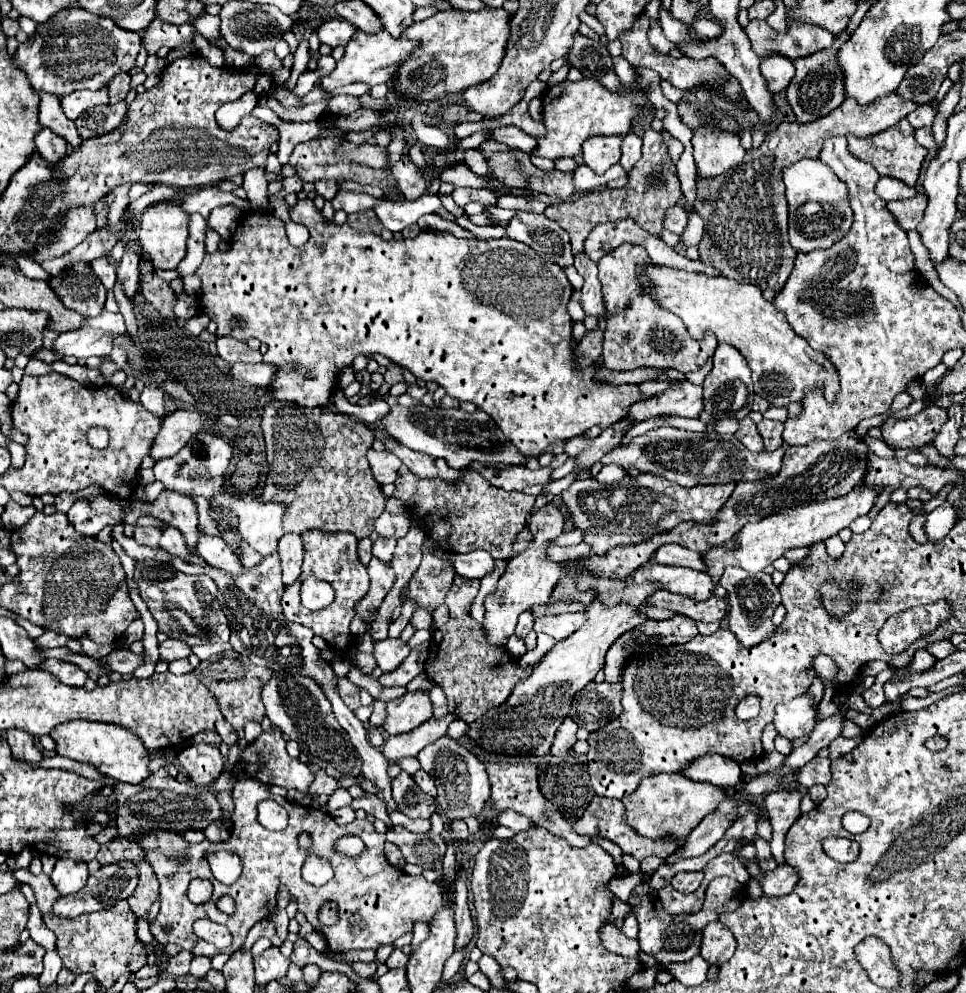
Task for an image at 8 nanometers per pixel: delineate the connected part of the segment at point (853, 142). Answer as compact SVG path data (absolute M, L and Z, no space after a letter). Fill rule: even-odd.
M903 118L899 124L879 132L879 134L873 134L873 136L867 136L867 138L857 138L853 134L847 136L849 140L849 148L851 148L851 154L863 162L869 162L881 176L891 176L891 178L897 178L897 180L903 180L905 184L909 186L915 186L917 178L919 178L919 170L921 170L921 164L927 156L927 150L915 142L913 138L913 126Z

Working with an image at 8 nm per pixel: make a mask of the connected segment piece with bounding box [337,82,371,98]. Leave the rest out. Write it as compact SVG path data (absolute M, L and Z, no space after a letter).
M349 84L349 86L343 86L343 88L337 88L337 92L339 94L351 94L351 96L365 96L365 94L369 94L369 90L371 90L371 86L369 84Z

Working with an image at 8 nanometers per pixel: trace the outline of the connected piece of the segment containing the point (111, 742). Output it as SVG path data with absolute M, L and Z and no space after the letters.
M69 720L53 728L51 738L55 740L55 752L59 756L71 758L81 764L91 764L103 776L117 778L119 782L127 782L127 784L139 784L149 776L147 750L143 748L143 742L137 736L131 736L131 732L127 732L127 728L99 724L99 722Z

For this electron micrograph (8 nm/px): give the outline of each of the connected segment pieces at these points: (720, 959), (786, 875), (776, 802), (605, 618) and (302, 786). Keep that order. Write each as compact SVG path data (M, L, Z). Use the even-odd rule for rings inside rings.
M711 922L705 932L703 932L703 942L701 942L701 956L713 964L719 966L727 962L735 952L735 938L733 934L721 924L721 922Z
M751 860L747 864L747 870L749 870L751 876L755 876L755 878L761 880L761 886L763 886L763 894L765 896L785 896L799 882L799 872L793 866L789 866L789 864L777 866L773 872L761 874L759 864L755 860Z
M771 792L765 796L765 808L767 816L773 826L773 838L771 838L771 852L777 864L783 864L783 842L785 834L791 828L791 824L801 816L799 810L799 800L801 794L795 792Z
M595 600L587 610L587 622L565 640L555 642L555 646L535 664L533 672L513 688L505 704L497 706L495 710L491 708L485 716L469 724L467 736L475 742L475 746L491 754L505 756L549 754L555 732L565 720L573 696L579 690L583 690L589 682L593 682L595 674L605 666L605 654L613 646L613 642L621 634L643 622L645 618L639 616L637 608L631 608L629 604L603 608L603 604Z
M271 724L269 732L263 732L255 742L247 744L247 748L243 750L243 754L239 758L239 768L253 780L259 780L259 782L271 784L271 786L283 786L287 790L299 790L299 792L307 792L315 780L315 774L311 772L311 768L307 764L301 764L297 758L291 758L287 754L283 734L273 724Z

